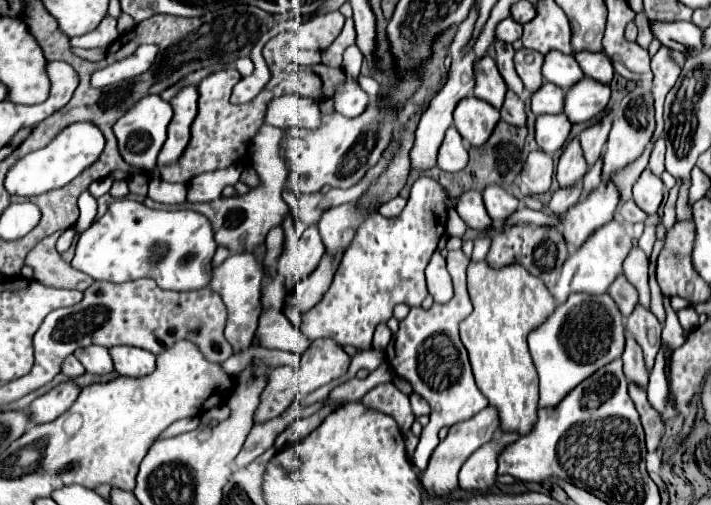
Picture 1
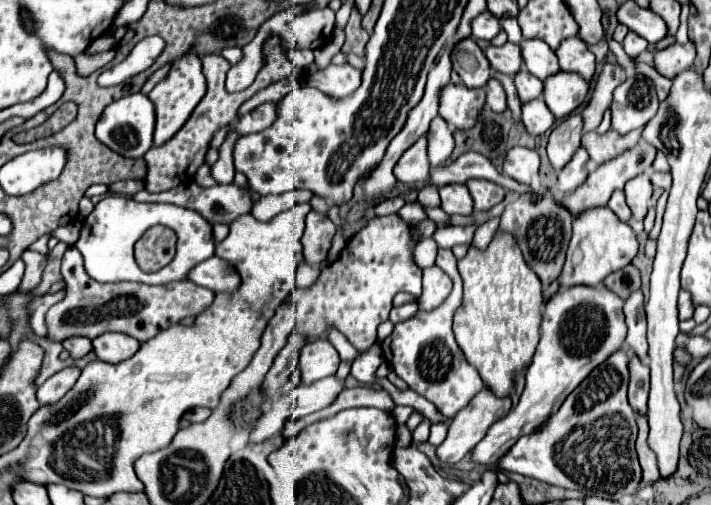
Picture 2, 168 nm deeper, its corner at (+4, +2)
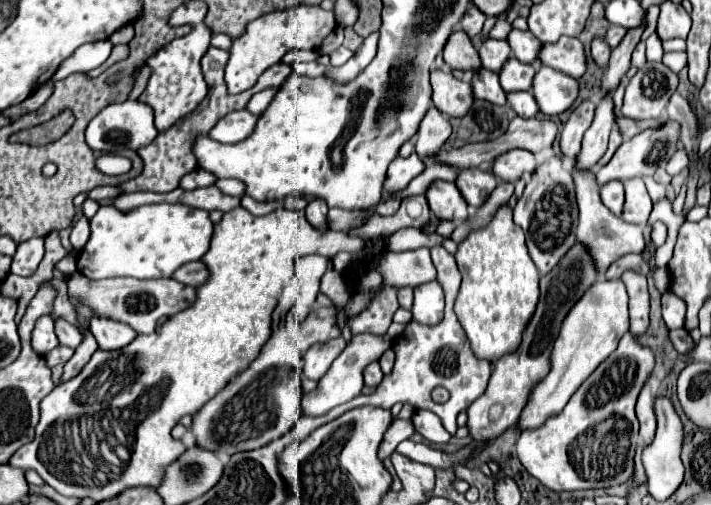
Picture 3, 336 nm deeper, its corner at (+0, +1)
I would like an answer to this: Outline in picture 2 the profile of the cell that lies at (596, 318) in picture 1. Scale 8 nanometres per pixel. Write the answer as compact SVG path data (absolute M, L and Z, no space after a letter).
M573 286L557 292L545 306L541 320L541 340L533 362L527 368L525 390L511 412L497 420L487 436L473 448L473 462L495 464L525 434L537 430L551 414L555 414L565 398L589 376L593 368L605 362L621 348L627 334L623 318L623 300L607 286Z

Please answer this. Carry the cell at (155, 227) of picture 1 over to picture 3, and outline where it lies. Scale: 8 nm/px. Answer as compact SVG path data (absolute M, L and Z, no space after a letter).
M101 205L91 219L91 237L77 257L77 271L89 279L107 277L135 277L135 279L163 279L171 277L181 265L201 259L209 251L213 237L213 223L207 211L187 205L141 205L131 211L119 211L115 205Z

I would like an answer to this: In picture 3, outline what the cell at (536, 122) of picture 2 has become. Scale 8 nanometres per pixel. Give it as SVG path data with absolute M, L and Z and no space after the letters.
M527 91L509 93L509 95L507 95L507 103L509 103L509 105L517 111L517 115L523 117L523 119L535 119L535 117L539 117L537 101L535 101L533 95L527 93Z

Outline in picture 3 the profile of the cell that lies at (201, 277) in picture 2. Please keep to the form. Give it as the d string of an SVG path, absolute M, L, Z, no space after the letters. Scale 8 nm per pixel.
M201 261L185 263L185 267L179 267L179 269L177 269L177 275L175 275L173 279L177 279L179 283L185 283L185 285L199 287L201 283L207 283L207 279L209 279L209 269L207 269Z

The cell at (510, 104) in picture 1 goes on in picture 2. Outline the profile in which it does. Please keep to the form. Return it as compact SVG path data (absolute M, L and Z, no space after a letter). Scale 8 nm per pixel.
M491 78L487 84L485 84L485 104L493 110L493 112L503 112L507 108L507 102L505 102L505 90L501 86L501 82L497 82L495 78Z

